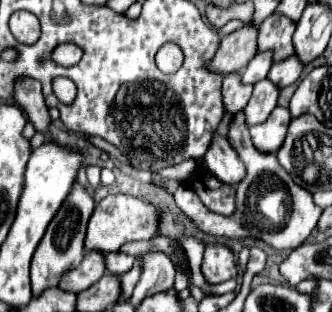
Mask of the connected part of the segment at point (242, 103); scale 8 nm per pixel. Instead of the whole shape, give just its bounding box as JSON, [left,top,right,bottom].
[222,74,252,116]

